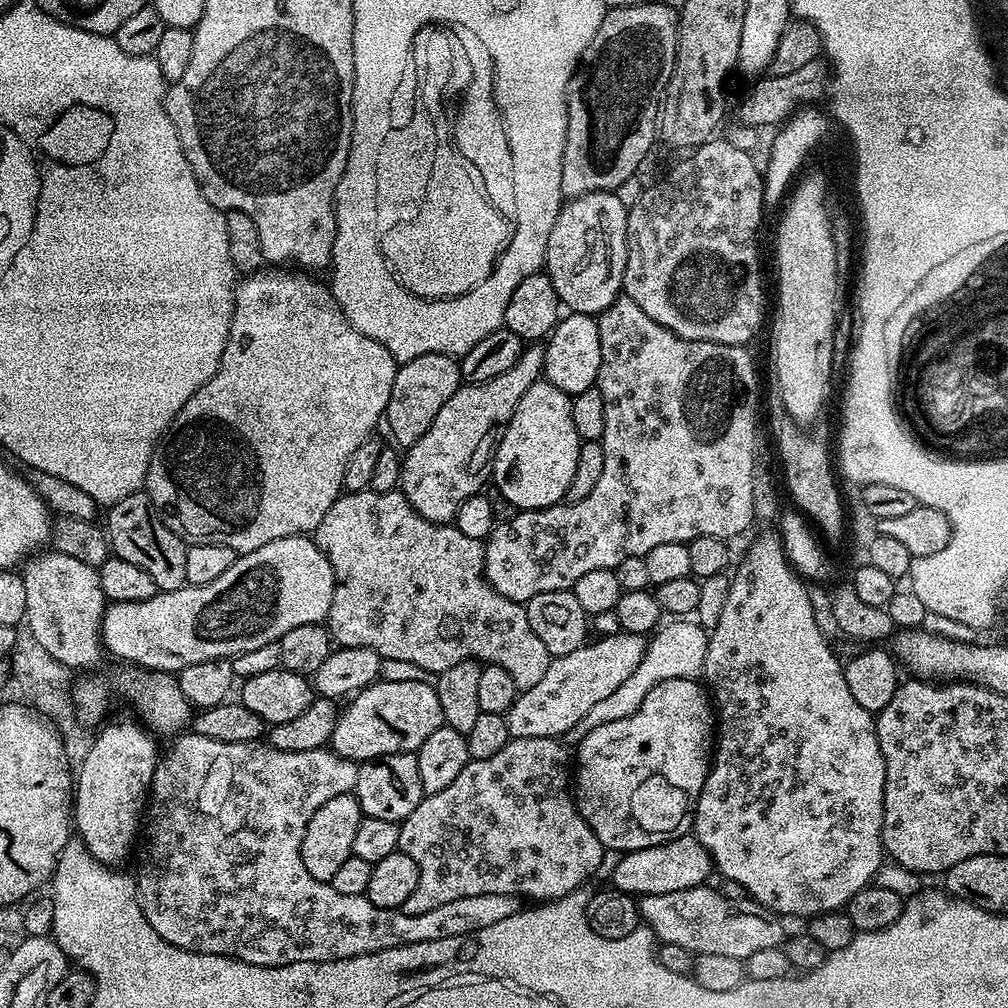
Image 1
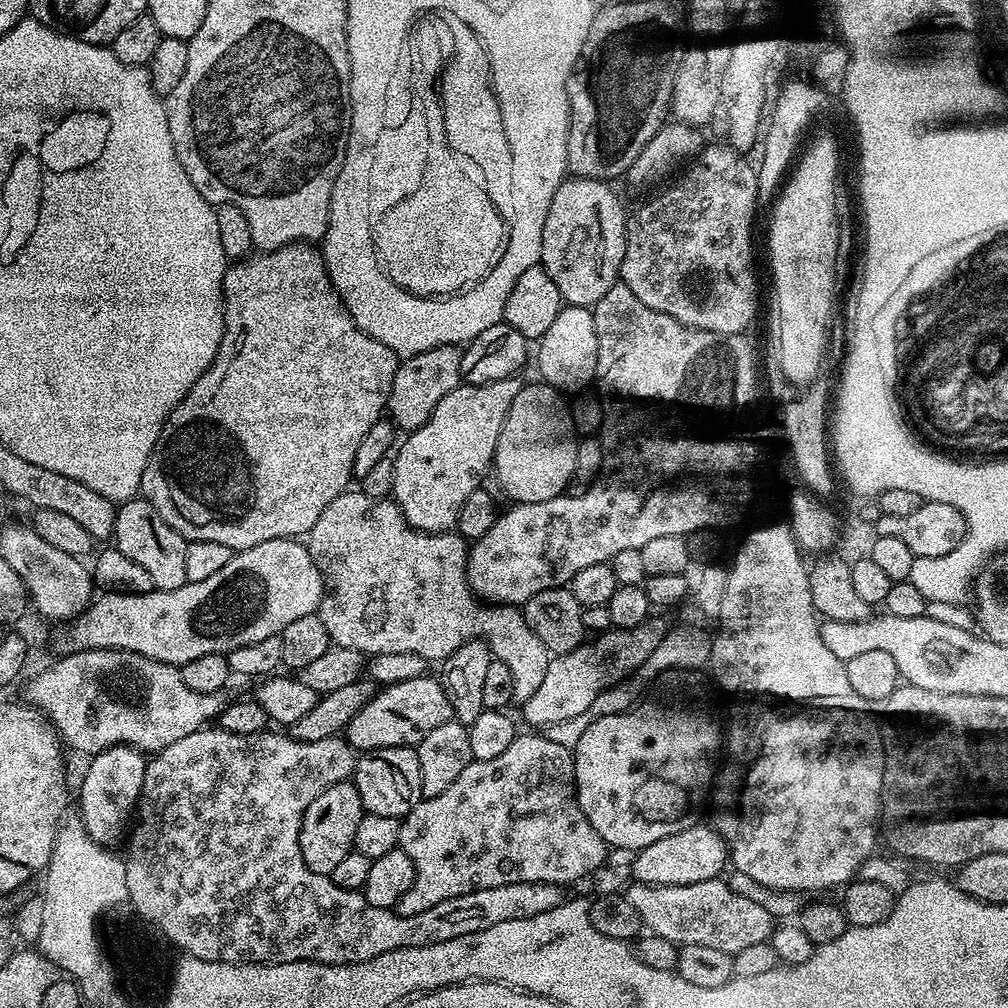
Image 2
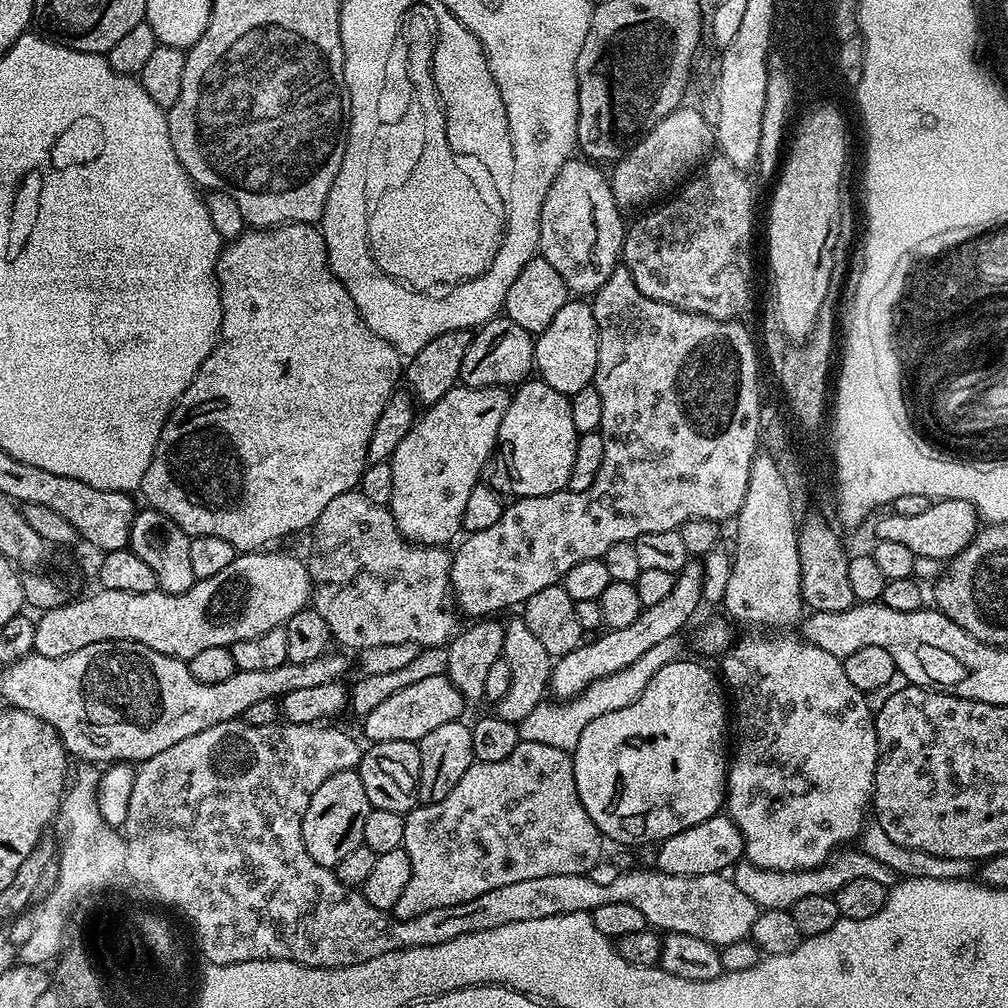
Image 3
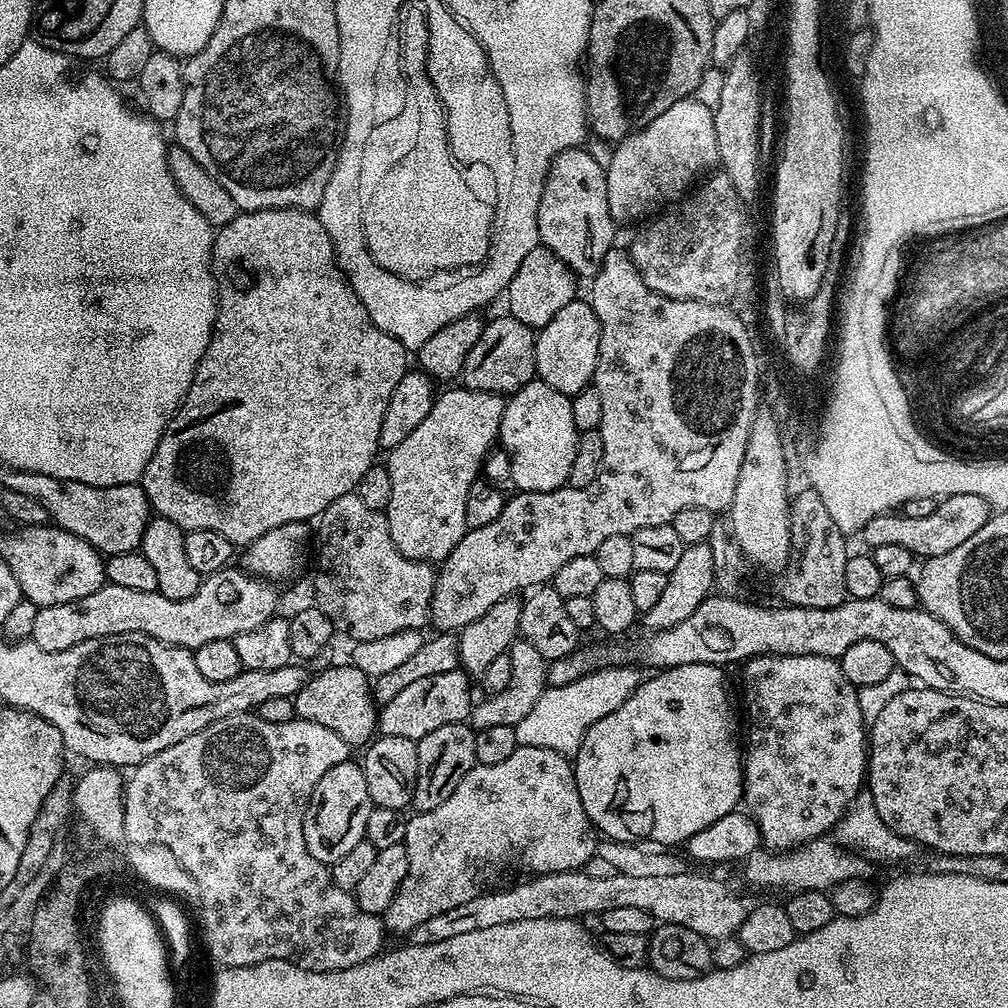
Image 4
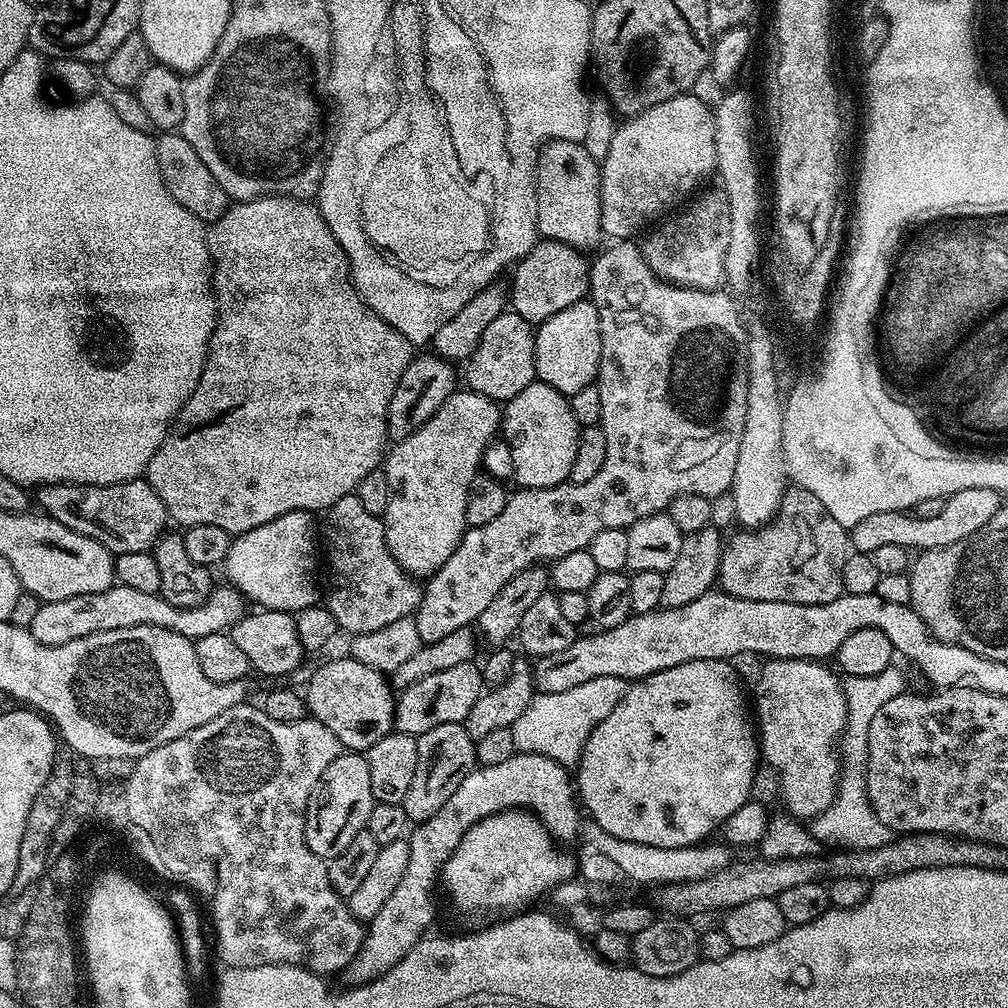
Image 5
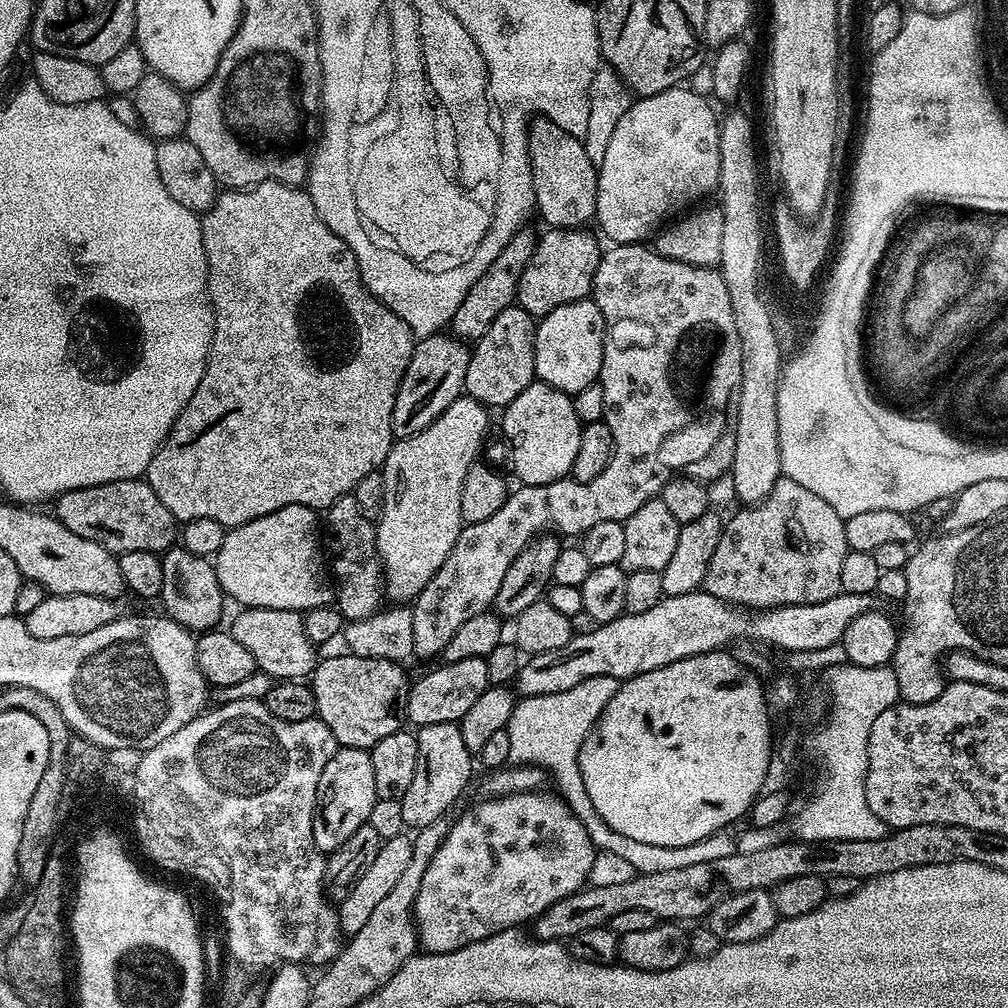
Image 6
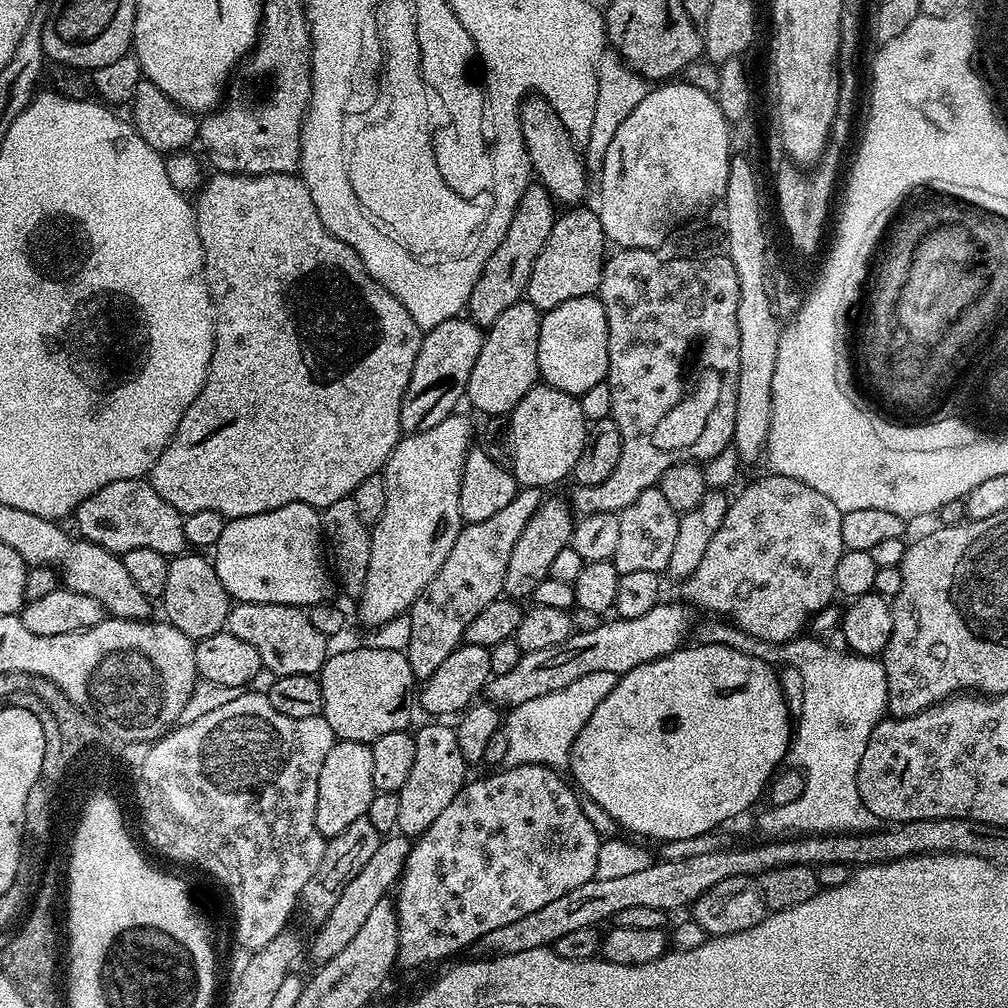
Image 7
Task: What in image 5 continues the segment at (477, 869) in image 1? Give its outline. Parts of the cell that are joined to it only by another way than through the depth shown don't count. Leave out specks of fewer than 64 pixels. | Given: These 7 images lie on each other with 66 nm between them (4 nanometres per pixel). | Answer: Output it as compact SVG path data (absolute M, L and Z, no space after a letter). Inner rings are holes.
M519 752L506 758L500 765L474 768L437 814L411 829L407 837L410 857L406 874L402 874L402 882L398 882L394 894L386 898L382 910L367 921L362 950L358 950L346 969L346 976L352 979L353 985L365 984L367 980L391 971L399 960L406 958L418 941L425 939L429 931L427 928L436 916L436 900L432 895L436 888L438 892L438 881L450 854L470 826L484 817L512 808L535 812L557 841L565 842L581 835L582 808L576 797L571 773L560 763L545 755Z

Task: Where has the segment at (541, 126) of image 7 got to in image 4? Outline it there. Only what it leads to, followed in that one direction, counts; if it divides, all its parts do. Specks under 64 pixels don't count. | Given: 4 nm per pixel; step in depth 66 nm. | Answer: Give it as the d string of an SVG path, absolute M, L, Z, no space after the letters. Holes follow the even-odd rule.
M587 147L567 148L562 150L552 160L550 170L542 182L540 201L538 202L538 234L540 244L549 248L578 278L591 278L598 274L600 264L606 258L606 254L617 243L617 221L610 214L610 202L606 198L607 171L594 162L594 158L588 152Z

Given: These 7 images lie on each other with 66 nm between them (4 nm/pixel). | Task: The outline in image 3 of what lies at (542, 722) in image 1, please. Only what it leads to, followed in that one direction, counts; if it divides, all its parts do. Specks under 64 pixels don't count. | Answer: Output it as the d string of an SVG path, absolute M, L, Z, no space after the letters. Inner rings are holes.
M689 562L686 567L676 573L674 590L670 590L670 595L662 598L658 606L650 606L641 612L638 618L630 626L622 626L605 631L597 635L589 642L581 643L579 648L575 648L570 654L559 657L552 665L552 683L550 692L557 701L571 700L574 696L579 696L586 686L590 686L598 678L612 676L616 671L631 666L646 654L653 646L658 646L658 642L666 642L676 638L676 635L688 624L688 619L702 608L704 591L702 582L704 581L704 566L700 562Z

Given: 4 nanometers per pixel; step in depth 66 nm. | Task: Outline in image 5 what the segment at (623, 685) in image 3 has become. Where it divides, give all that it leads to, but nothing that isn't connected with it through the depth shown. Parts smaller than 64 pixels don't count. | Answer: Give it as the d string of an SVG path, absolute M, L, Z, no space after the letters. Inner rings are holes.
M590 678L589 682L582 682L584 688L574 686L572 692L542 692L533 696L530 706L522 710L522 718L511 726L514 734L514 746L517 753L529 752L530 754L545 755L552 758L567 770L572 770L579 765L580 755L586 746L586 738L618 706L619 700L604 700L604 678Z

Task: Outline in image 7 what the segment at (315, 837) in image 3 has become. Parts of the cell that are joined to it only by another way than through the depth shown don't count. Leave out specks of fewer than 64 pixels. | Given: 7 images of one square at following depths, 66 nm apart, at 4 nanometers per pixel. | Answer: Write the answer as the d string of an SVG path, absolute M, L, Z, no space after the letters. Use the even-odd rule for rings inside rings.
M337 740L322 762L322 774L318 774L318 806L314 822L325 838L342 834L350 822L365 819L370 802L377 794L374 786L374 754L371 744Z

